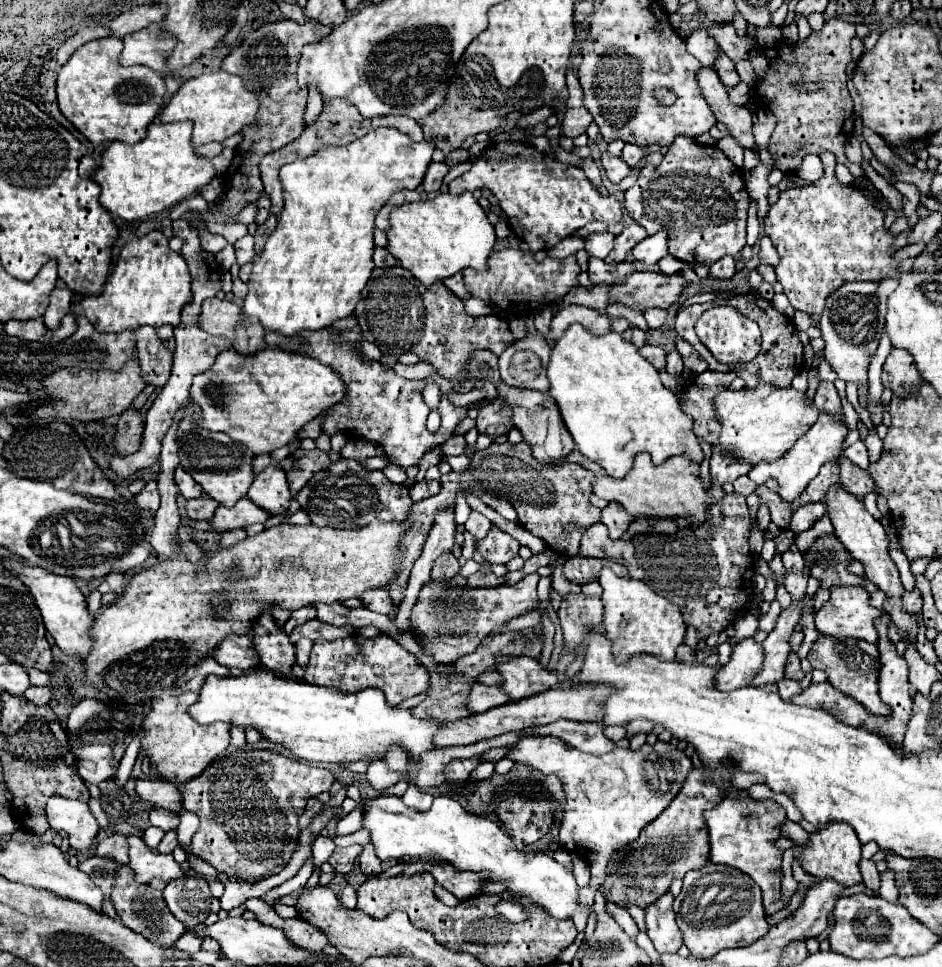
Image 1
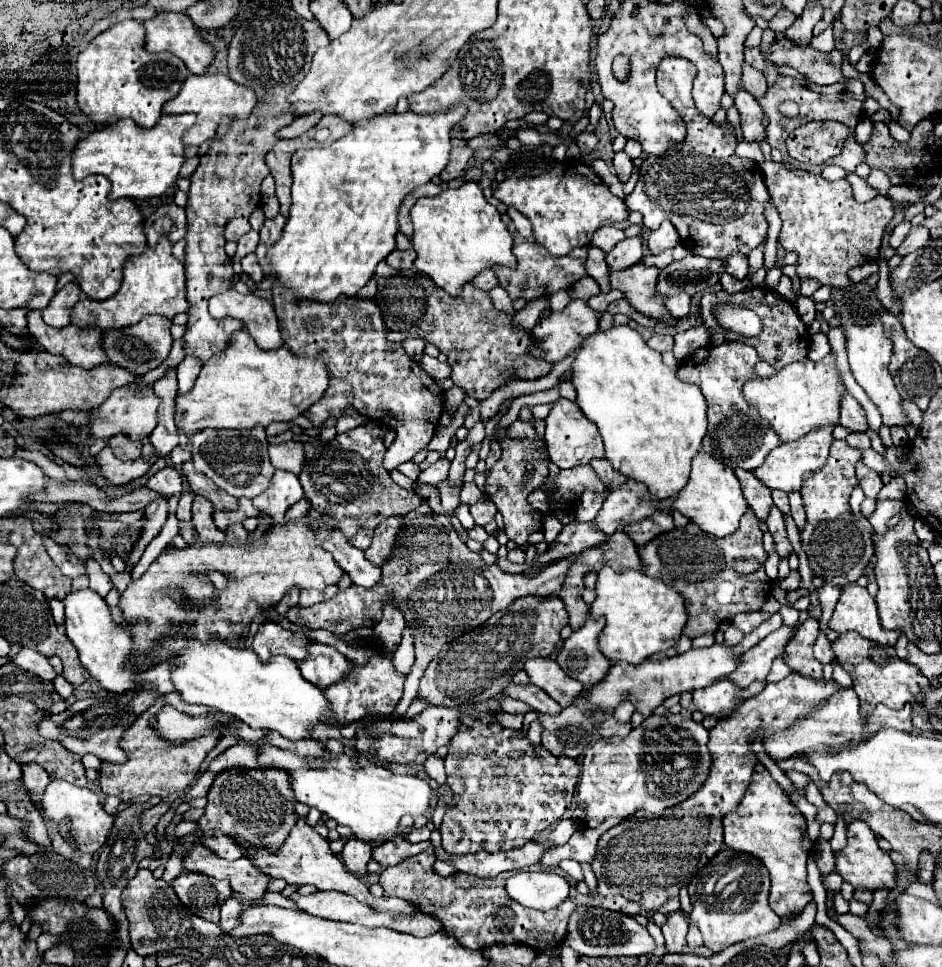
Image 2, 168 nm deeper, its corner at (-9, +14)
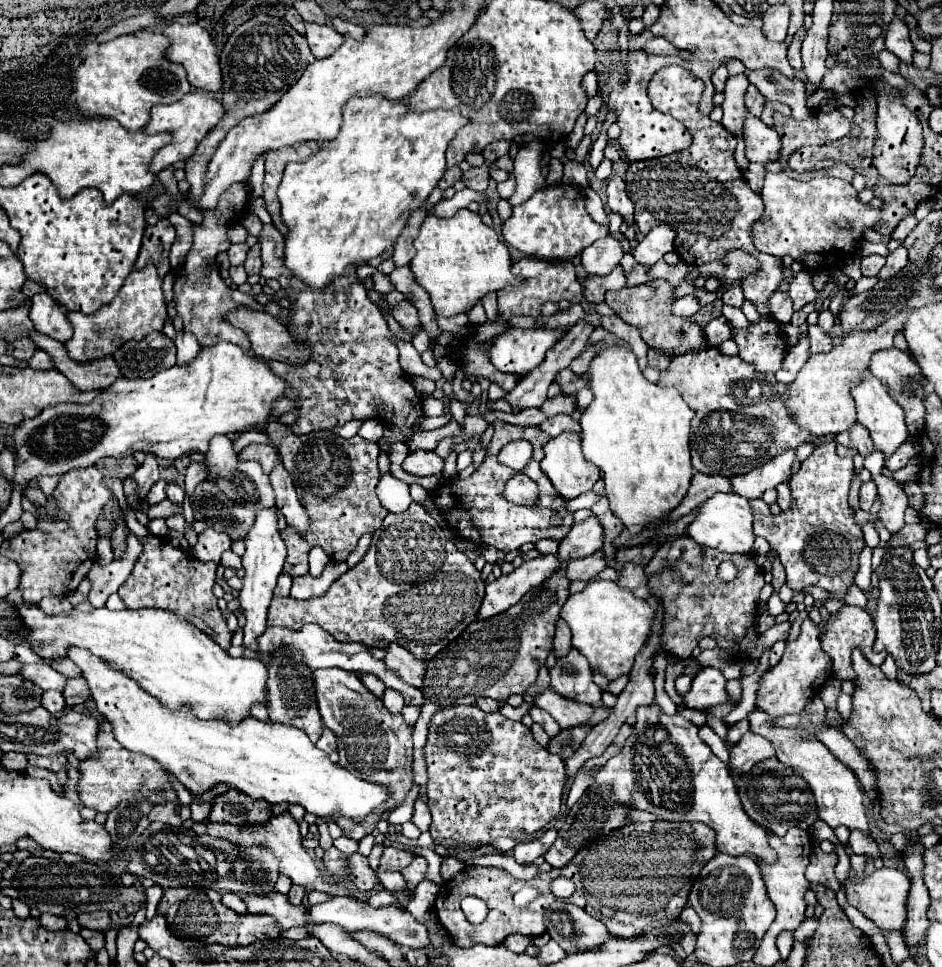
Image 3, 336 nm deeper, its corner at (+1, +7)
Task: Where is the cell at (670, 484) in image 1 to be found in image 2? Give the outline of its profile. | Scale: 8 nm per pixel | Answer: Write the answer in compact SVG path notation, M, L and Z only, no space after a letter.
M699 452L693 458L689 484L679 492L679 498L675 500L673 510L687 516L703 532L709 532L715 538L725 538L739 528L739 520L749 510L749 506L747 506L747 500L743 498L739 480L733 474L733 470L729 466L725 466L723 462L715 460L711 454Z

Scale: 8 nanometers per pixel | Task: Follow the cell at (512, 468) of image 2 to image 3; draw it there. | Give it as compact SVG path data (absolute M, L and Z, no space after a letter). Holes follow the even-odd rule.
M501 419L493 421L493 439L487 447L487 457L481 463L479 469L473 471L473 475L465 481L455 479L451 483L443 483L439 485L433 493L431 493L431 501L433 505L441 511L441 515L449 521L451 527L455 527L459 531L461 537L469 539L469 541L479 545L483 541L485 545L491 545L495 549L501 551L517 551L523 543L535 543L539 539L563 539L571 525L573 525L573 515L565 511L565 503L563 499L555 493L551 481L541 473L539 461L543 457L541 449L545 445L545 441L549 441L549 435L543 433L539 427L519 427L519 425L509 425ZM517 439L527 439L533 445L533 457L527 463L527 467L521 471L525 475L529 475L537 487L539 487L539 497L537 503L533 507L527 505L513 505L509 501L505 501L503 497L503 487L505 483L515 475L515 471L503 463L497 461L499 451L517 441ZM453 499L453 505L451 505ZM557 513L563 519L563 525L551 525L551 515Z

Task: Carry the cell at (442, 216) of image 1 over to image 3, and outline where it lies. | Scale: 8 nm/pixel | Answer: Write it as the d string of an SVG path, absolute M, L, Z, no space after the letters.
M459 209L453 217L427 215L419 227L419 235L413 241L417 253L411 261L415 281L431 295L435 313L453 317L469 311L479 297L489 291L499 291L507 285L521 283L521 277L511 273L511 257L507 245L499 241L493 227L481 221L479 213Z

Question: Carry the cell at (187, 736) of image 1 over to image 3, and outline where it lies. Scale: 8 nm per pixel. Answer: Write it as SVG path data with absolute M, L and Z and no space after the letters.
M109 721L101 723L101 737L97 737L97 749L101 757L89 757L89 761L81 761L79 765L83 777L77 783L77 789L85 807L109 813L121 801L149 801L151 805L177 801L171 775L151 757L125 751L125 747L113 737L113 727Z

